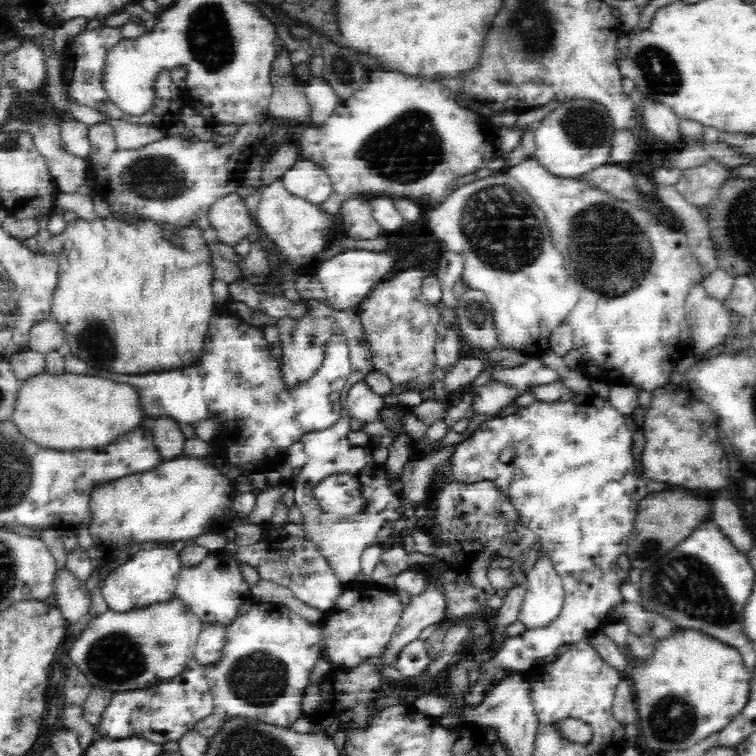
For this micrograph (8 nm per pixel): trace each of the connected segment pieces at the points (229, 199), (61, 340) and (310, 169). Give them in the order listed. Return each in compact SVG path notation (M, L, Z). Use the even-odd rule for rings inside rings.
M237 191L221 196L210 208L209 224L216 230L218 240L231 247L238 246L251 231L251 219L244 196L240 196Z
M51 318L34 326L28 348L30 351L47 355L50 352L66 350L65 345L66 336L62 328L54 321L54 318Z
M298 160L282 179L290 192L308 199L319 207L326 204L334 194L332 179L326 169L307 160Z

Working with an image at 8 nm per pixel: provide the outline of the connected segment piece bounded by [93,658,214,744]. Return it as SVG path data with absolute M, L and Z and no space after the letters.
M192 658L188 661L186 668L174 678L158 684L151 684L145 689L113 693L110 702L102 711L99 721L96 725L93 725L93 730L98 741L118 741L130 737L138 737L157 742L157 744L164 744L166 742L180 741L181 738L192 733L196 729L197 724L200 723L200 720L208 718L212 714L213 708L212 693L205 677L205 665L198 664Z

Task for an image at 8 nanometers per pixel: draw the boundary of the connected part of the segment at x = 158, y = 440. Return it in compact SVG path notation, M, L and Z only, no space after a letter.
M168 415L152 420L150 431L158 451L162 453L162 460L167 461L180 456L184 443L187 441L182 429L182 425L174 417Z

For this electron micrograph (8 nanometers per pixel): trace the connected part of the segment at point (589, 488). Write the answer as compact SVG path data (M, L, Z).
M596 396L574 397L568 401L554 403L534 401L531 406L518 408L516 414L484 420L464 440L450 442L450 444L444 444L442 439L430 440L430 436L428 436L430 424L422 421L416 414L406 412L404 421L406 421L406 431L413 443L424 446L422 448L424 456L411 457L410 461L436 456L442 450L448 452L448 458L444 458L433 468L432 480L436 480L434 486L438 486L437 492L448 484L472 486L472 484L490 480L510 501L522 524L526 524L525 527L529 528L530 532L538 538L543 556L551 564L555 574L559 576L565 594L562 610L554 622L544 628L526 630L524 634L520 634L516 638L506 637L504 639L496 656L486 661L484 668L480 670L482 684L478 684L476 688L473 688L472 685L472 690L468 690L470 694L467 692L463 695L464 700L472 705L479 703L489 691L488 686L496 682L493 675L496 668L524 673L530 667L537 666L540 662L555 656L559 646L585 640L590 633L598 631L600 625L608 625L613 621L627 624L624 648L630 658L630 667L646 668L654 662L658 640L632 631L632 627L628 623L628 615L618 611L622 604L626 604L624 595L622 595L622 586L630 583L630 572L632 572L632 563L627 551L628 540L635 525L638 504L642 499L650 494L656 494L656 492L676 491L678 488L681 490L684 488L673 484L668 484L668 488L656 486L656 483L636 476L631 446L632 434L639 427L634 423L632 415L623 415L606 399Z

